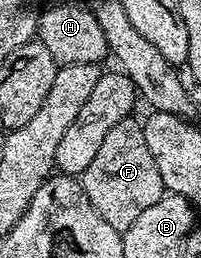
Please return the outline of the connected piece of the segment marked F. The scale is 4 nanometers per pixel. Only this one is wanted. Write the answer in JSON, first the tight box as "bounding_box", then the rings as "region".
{"bounding_box":[77,115,165,231],"region":[[[124,115],[109,126],[77,184],[85,191],[85,199],[93,203],[93,211],[97,211],[109,227],[120,231],[127,229],[153,199],[165,192],[157,175],[157,163],[153,163],[153,155],[149,155],[149,147],[145,147],[143,126],[136,118],[134,121],[130,115]]]}

